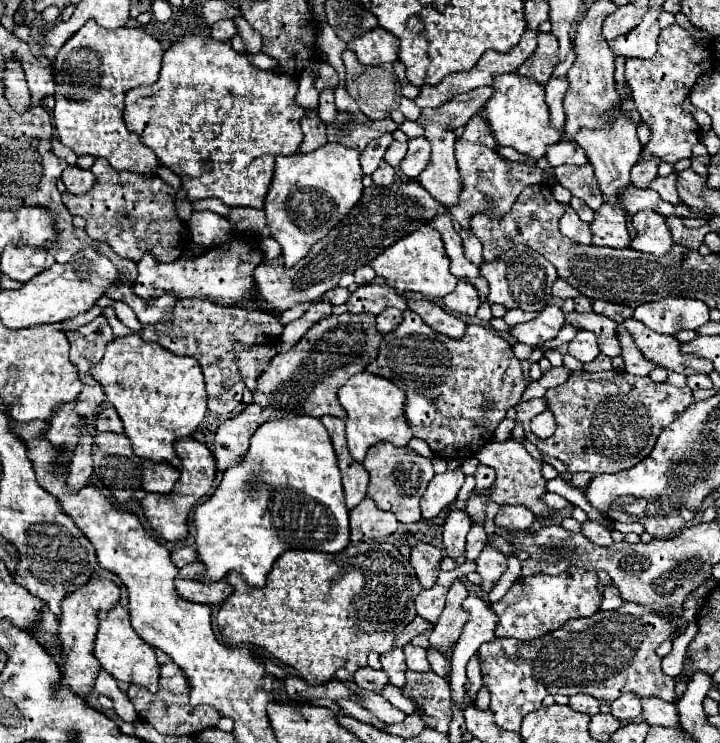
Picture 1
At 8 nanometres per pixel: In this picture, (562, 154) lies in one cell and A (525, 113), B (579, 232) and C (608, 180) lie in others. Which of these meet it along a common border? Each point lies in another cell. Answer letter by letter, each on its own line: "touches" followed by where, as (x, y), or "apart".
A: touches (552, 144)
B: apart
C: touches (582, 150)

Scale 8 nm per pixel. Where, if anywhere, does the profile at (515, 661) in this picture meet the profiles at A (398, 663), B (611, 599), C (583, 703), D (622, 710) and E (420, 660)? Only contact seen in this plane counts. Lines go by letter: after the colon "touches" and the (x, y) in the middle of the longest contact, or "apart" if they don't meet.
A: apart
B: touches (613, 609)
C: touches (588, 694)
D: touches (626, 693)
E: apart

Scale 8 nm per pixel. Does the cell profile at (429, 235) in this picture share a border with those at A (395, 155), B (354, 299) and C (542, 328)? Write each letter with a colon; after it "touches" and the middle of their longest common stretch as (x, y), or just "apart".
A: apart
B: touches (393, 290)
C: apart

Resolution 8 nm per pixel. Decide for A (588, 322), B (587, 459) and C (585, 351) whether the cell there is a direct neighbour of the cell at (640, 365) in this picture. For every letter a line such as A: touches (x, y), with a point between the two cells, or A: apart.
A: touches (619, 341)
B: touches (635, 374)
C: apart

